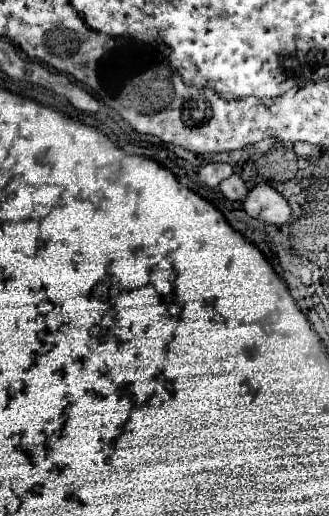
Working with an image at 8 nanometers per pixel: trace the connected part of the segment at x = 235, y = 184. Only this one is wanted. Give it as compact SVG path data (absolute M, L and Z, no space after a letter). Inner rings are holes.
M238 175L228 177L226 181L222 181L222 185L218 185L218 189L224 193L224 197L228 197L230 201L242 201L248 193L244 181Z

